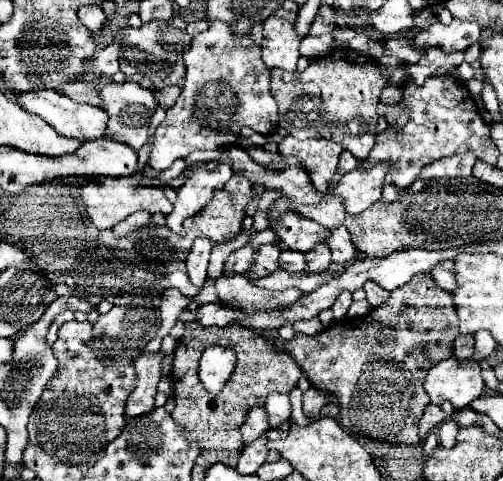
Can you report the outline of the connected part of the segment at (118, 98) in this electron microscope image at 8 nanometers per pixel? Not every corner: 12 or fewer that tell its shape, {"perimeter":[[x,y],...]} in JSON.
{"perimeter":[[138,83],[100,89],[106,137],[132,145],[148,139],[156,99]]}

